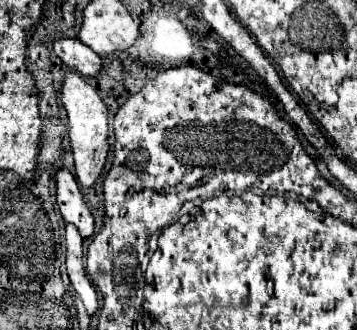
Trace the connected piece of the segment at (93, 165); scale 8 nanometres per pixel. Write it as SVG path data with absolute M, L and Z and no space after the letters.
M69 69L63 75L63 87L61 87L61 101L69 117L69 139L71 139L71 149L75 155L75 175L81 185L93 185L97 177L101 175L107 159L107 107L101 101L99 93L85 83L85 79Z

